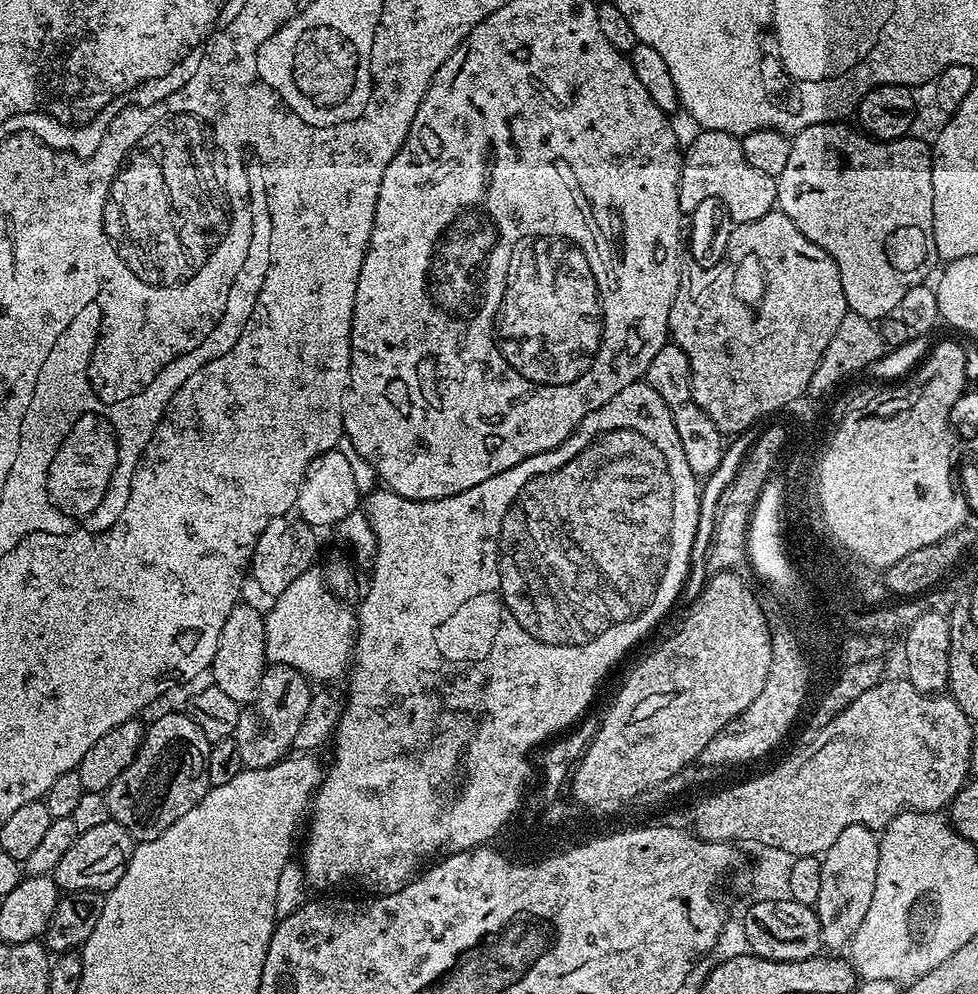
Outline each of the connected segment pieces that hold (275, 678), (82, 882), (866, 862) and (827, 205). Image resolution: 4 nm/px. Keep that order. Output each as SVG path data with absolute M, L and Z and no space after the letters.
M273 664L265 667L254 706L245 707L241 711L234 737L245 768L268 768L289 755L298 726L306 715L314 693L308 687L308 677L290 666Z
M109 818L95 830L79 833L74 846L66 850L62 862L58 862L58 866L50 875L56 881L61 893L98 892L107 894L116 885L118 878L126 874L126 866L132 857L133 847L132 835L117 820Z
M861 824L848 826L838 834L833 846L830 846L821 857L819 874L819 892L814 905L816 917L820 924L821 945L829 951L836 952L838 948L844 949L851 943L852 936L862 924L866 911L870 908L870 898L874 896L874 884L877 882L877 868L880 861L880 843L877 833Z
M833 122L818 126L806 126L806 130L797 132L792 136L790 158L787 160L785 168L782 169L782 174L776 177L776 208L782 214L786 214L786 218L790 218L790 222L794 222L794 226L798 226L798 230L802 230L802 234L806 234L806 238L810 238L810 242L814 242L814 246L826 250L828 257L838 266L849 309L858 313L862 318L880 322L891 317L897 311L902 298L905 297L906 292L911 287L925 283L929 279L927 270L920 267L923 266L928 252L933 251L934 182L932 181L932 149L927 139L873 140L863 131L857 130L855 127L853 127L854 129L847 128L846 125L847 123L844 122Z

